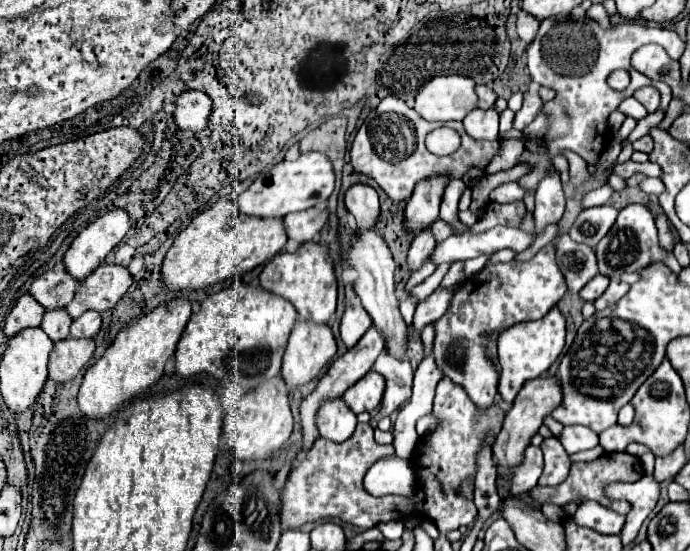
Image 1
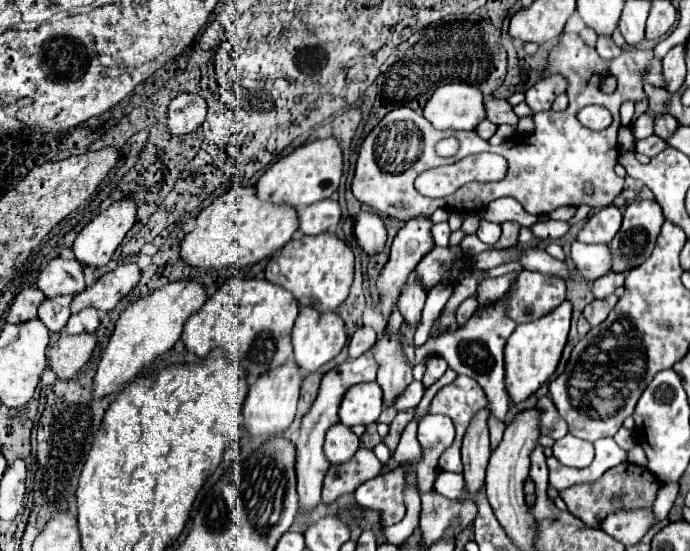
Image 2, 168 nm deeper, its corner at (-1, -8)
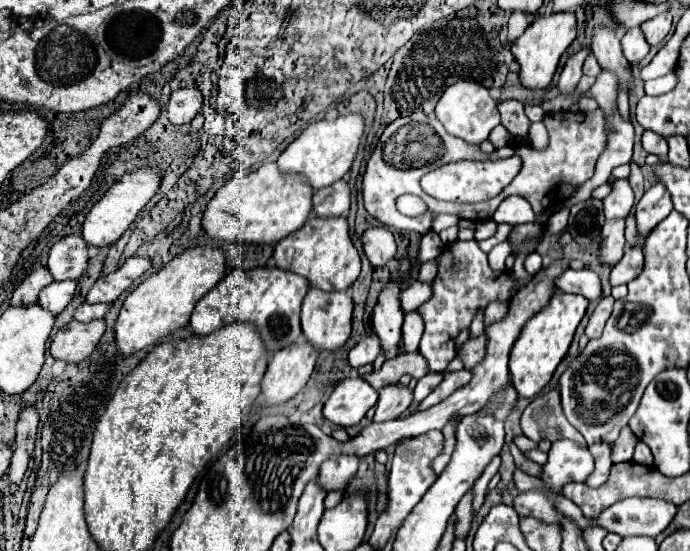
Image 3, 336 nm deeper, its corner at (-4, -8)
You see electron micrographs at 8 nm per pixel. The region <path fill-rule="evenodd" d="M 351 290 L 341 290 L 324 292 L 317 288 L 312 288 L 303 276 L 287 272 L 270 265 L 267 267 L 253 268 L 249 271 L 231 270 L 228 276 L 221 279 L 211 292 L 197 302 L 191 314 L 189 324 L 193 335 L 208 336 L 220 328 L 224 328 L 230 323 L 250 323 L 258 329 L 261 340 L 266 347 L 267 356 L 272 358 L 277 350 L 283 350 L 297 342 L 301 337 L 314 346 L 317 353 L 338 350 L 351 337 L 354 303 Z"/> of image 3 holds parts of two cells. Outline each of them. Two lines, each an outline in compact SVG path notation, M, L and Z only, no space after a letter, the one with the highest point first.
M274 265L249 271L231 270L228 276L197 302L189 320L190 330L193 335L208 336L230 323L250 323L258 329L267 356L272 358L277 350L283 350L303 337L301 304L310 288L303 276Z
M312 287L308 290L301 304L301 329L303 337L317 353L335 353L351 337L355 303L352 299L351 290L324 292Z

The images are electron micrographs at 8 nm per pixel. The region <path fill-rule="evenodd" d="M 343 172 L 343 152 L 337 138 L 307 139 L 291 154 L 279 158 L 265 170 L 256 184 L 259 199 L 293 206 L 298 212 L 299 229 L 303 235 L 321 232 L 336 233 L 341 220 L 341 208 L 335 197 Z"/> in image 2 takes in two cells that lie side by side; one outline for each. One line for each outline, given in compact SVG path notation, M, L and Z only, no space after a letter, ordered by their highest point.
M337 138L307 139L291 154L279 158L265 170L256 184L259 199L295 208L310 206L335 196L343 172L343 152Z
M335 196L313 202L310 206L296 208L299 219L298 232L314 236L321 232L336 233L341 220L341 208Z

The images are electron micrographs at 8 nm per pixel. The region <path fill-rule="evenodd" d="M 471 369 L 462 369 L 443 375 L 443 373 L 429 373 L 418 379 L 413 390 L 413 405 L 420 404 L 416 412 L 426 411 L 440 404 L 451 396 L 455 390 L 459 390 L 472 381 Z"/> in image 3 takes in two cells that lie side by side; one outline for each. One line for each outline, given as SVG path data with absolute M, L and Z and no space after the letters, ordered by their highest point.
M462 369L459 372L456 371L443 375L439 386L436 386L435 390L432 390L432 393L428 394L427 398L419 402L420 405L416 408L416 412L429 410L432 406L440 404L448 396L451 396L455 390L459 390L459 388L469 384L472 381L472 376L471 369Z
M429 373L418 379L418 383L416 383L415 386L416 388L413 390L413 405L427 398L428 394L431 394L432 390L435 390L436 386L439 386L442 379L443 373Z

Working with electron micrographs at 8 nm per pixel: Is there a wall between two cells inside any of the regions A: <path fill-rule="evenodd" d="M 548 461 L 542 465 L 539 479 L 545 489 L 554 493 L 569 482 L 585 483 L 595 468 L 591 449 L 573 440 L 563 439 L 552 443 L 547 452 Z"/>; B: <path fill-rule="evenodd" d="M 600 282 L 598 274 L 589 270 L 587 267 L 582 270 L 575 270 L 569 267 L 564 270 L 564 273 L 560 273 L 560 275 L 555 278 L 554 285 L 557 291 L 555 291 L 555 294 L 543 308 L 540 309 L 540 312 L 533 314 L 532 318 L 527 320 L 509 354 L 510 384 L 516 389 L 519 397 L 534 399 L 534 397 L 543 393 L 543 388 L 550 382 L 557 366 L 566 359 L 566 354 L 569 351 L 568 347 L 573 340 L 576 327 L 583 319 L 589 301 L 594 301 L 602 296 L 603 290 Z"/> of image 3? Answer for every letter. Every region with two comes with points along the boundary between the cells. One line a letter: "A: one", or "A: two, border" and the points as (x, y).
A: one
B: two, border (557, 291), (576, 293), (583, 295), (589, 300)

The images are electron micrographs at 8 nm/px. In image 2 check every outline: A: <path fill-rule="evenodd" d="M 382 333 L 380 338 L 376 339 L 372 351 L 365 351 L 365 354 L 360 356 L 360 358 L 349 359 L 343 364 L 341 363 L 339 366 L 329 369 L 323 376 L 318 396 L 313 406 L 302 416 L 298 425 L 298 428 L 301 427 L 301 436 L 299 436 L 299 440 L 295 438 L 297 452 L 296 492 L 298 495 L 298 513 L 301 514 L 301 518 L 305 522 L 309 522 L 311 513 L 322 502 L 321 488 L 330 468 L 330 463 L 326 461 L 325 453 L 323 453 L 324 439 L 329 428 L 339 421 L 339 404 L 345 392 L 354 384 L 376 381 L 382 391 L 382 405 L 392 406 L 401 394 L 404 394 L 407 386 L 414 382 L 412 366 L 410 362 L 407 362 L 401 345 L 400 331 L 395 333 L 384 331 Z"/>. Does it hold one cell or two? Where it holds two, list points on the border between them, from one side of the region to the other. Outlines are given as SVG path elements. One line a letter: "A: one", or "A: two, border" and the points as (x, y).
A: two, border (372, 351), (374, 359), (378, 364), (376, 380)

